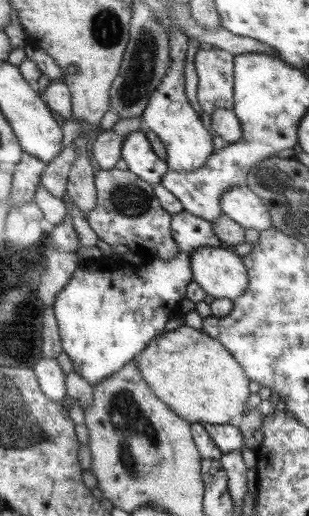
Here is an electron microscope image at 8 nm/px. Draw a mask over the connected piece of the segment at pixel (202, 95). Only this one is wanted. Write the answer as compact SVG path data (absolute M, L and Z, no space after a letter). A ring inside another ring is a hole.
M200 48L194 65L198 74L198 103L212 115L214 109L233 109L234 62L233 55L216 48Z

